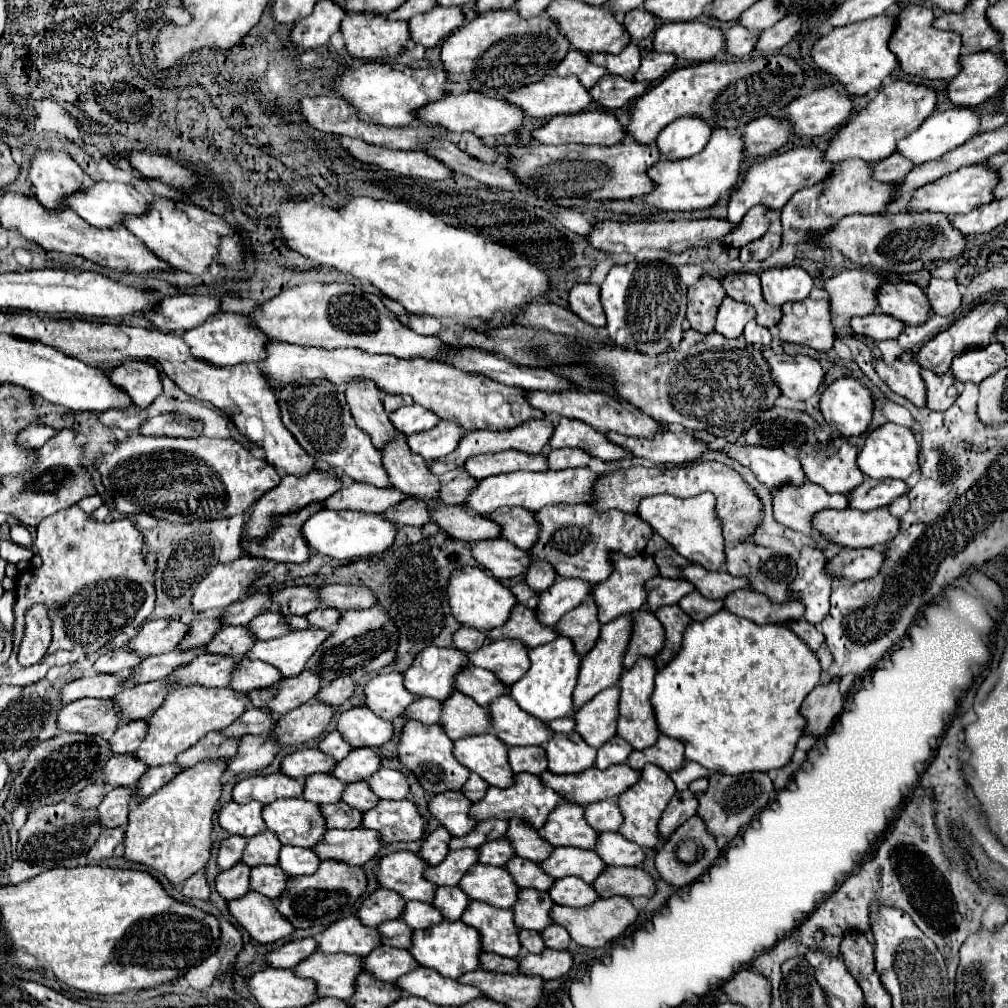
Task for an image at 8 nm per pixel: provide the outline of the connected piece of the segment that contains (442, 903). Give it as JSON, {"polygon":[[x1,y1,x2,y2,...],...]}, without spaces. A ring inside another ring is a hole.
{"polygon":[[446,886,436,892,434,906,440,908,448,920,460,920,460,914,468,906,468,902,470,902,470,898,462,888]]}

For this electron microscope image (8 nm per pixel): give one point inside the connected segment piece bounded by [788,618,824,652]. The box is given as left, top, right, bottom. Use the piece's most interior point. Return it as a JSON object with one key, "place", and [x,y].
{"place":[808,632]}

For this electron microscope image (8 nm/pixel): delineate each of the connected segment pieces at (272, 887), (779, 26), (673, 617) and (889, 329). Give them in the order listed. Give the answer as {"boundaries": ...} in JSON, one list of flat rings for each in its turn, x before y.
{"boundaries":[[[254,866,250,884,252,884,252,890,276,900,286,892,288,878,290,876,280,866]],[[786,16,780,22,776,22,772,28,764,30,760,34,760,40,756,44,756,52,776,52,780,48,784,48,802,28,802,20,800,16]],[[666,606,666,608,658,608,656,610,656,618,664,624,666,630,666,646,662,650,660,656,654,658,658,670,666,668,672,660,672,656,676,656,682,650,682,638,684,638,684,630,688,628,688,624,692,622,692,618,688,614,684,614,680,610,680,606]],[[868,314,864,318,852,318,850,326,856,334,870,336,876,342,888,340,888,338,898,338,900,332,904,330,904,324,888,314]]]}

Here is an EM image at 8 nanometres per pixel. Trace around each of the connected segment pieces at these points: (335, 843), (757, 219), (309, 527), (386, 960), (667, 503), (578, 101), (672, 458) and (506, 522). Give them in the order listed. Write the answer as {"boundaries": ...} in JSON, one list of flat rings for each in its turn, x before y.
{"boundaries":[[[368,828,356,830,328,830,320,844,316,844,314,852,322,860,340,860,352,866,364,866,370,862,380,850,384,842,380,840,380,832]],[[754,206,752,210,748,210,748,214,742,218,740,226,736,226,736,230,732,230,732,234,728,234,724,238,724,244,728,246,736,246,742,248,748,242,764,236,772,224,770,220,770,208,766,206]],[[320,510,310,516,302,526,302,534,314,552,320,552,330,558,348,560,348,558,366,558,388,550,398,532,398,524,386,520,382,514,374,512,358,512,358,510]],[[384,944,384,948,376,948,376,952,370,952,364,962,366,970,384,982,396,982,398,976,404,976,418,966,408,950,392,948,388,944]],[[702,492,694,498,676,498,668,494,650,496,640,502,638,516,652,526,664,540,668,540,678,554,696,562,712,572,724,568,724,536,722,536,722,522,716,516,716,500,712,492]],[[548,74,536,84,528,84,504,96,508,102,520,106,530,118,548,118,558,114,574,114,588,110,594,102,590,92,576,76]],[[662,428,662,432,654,440,628,438,614,432,608,432,606,438,616,446,624,448,626,452,630,452,632,456,646,458,654,464,664,464,664,462,682,464,700,458,700,454,708,450,708,446,698,442,690,432,672,432,668,428]],[[508,506,492,512,492,520,504,528,502,538,510,540,518,548,532,550,540,538,540,522,536,520,536,512,522,506]]]}

